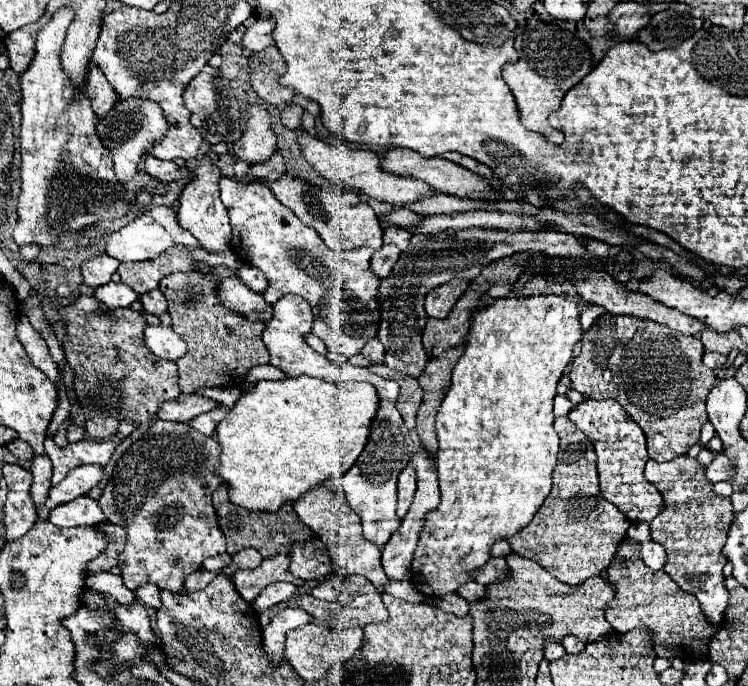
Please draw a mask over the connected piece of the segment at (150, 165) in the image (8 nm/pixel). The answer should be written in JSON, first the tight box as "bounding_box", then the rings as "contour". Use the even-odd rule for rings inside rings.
{"bounding_box":[144,156,184,182],"contour":[[[144,156],[144,172],[160,182],[172,182],[172,180],[180,180],[184,176],[184,170],[178,168],[174,162],[158,160],[154,156]]]}

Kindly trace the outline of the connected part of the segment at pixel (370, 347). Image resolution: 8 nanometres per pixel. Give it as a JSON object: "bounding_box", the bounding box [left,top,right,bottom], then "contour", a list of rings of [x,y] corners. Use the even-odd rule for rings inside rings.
{"bounding_box":[362,338,386,364],"contour":[[[374,338],[374,340],[370,340],[370,342],[362,348],[362,354],[364,354],[370,362],[374,362],[374,364],[384,364],[386,348],[384,348],[384,344],[380,344],[378,338]]]}

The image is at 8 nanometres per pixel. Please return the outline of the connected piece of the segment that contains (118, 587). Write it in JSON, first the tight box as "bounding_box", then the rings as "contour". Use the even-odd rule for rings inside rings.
{"bounding_box":[86,572,136,606],"contour":[[[110,572],[86,576],[86,590],[96,590],[104,602],[118,602],[126,606],[136,602],[136,594],[124,586],[120,576],[114,576]]]}

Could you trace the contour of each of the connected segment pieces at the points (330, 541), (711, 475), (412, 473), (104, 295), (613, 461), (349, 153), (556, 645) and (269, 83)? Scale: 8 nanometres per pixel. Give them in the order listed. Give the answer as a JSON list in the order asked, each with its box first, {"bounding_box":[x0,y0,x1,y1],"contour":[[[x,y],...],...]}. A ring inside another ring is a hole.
[{"bounding_box":[294,486,388,588],"contour":[[[316,486],[314,490],[306,492],[306,496],[302,496],[300,500],[294,502],[294,510],[300,516],[300,520],[328,546],[334,572],[340,578],[346,578],[352,574],[362,574],[376,588],[388,584],[388,576],[384,574],[382,564],[380,564],[382,552],[374,542],[364,538],[360,516],[356,516],[352,512],[352,508],[346,504],[346,496],[342,496],[340,488],[334,486],[332,490],[328,490],[328,486]]]},{"bounding_box":[706,454,732,482],"contour":[[[718,454],[712,464],[706,470],[706,478],[710,482],[722,482],[722,480],[730,480],[732,470],[730,470],[730,458],[724,454]]]},{"bounding_box":[398,464,416,518],"contour":[[[408,464],[398,478],[398,516],[400,518],[406,516],[412,504],[414,492],[416,492],[416,470],[412,464]]]},{"bounding_box":[94,282,138,308],"contour":[[[108,282],[108,284],[102,284],[96,288],[94,296],[104,302],[108,308],[128,308],[132,302],[138,300],[138,294],[122,284],[122,282]]]},{"bounding_box":[568,400,662,522],"contour":[[[584,400],[568,414],[568,418],[592,440],[598,454],[598,476],[602,496],[612,502],[630,522],[652,522],[662,510],[662,494],[644,478],[644,466],[648,462],[646,438],[642,428],[616,404],[616,400]]]},{"bounding_box":[296,130,434,206],"contour":[[[304,130],[296,132],[298,136],[298,144],[302,150],[302,156],[306,158],[306,162],[326,180],[340,184],[340,186],[348,186],[348,188],[356,188],[364,194],[368,194],[370,198],[388,202],[392,206],[408,206],[412,202],[416,202],[422,194],[434,194],[434,190],[428,188],[428,184],[424,184],[422,180],[414,180],[414,178],[398,178],[394,174],[388,174],[380,168],[378,162],[378,154],[370,152],[370,150],[360,150],[360,148],[350,148],[348,144],[328,144]]]},{"bounding_box":[544,640,564,662],"contour":[[[548,640],[546,644],[544,644],[544,656],[552,662],[552,660],[558,660],[558,658],[562,658],[564,656],[564,648],[562,648],[562,644],[560,642],[554,642],[554,640]]]},{"bounding_box":[248,46,294,106],"contour":[[[270,46],[258,54],[250,54],[248,66],[250,66],[250,86],[264,102],[272,106],[290,104],[294,90],[280,86],[278,82],[278,78],[286,72],[286,64],[276,46]]]}]

